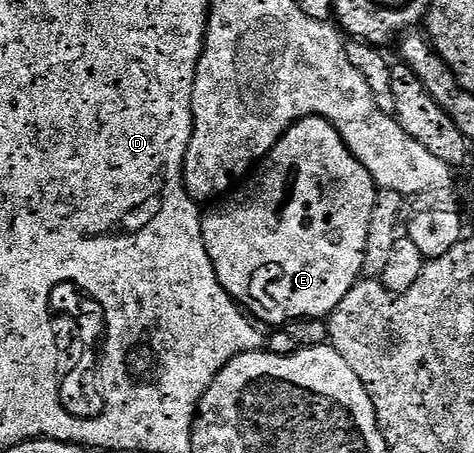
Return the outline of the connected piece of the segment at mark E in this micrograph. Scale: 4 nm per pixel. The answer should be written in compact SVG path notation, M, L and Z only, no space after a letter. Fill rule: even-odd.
M311 118L301 119L287 128L280 141L269 150L269 154L261 160L256 170L248 176L247 182L241 186L238 186L232 193L226 194L220 201L214 202L208 208L210 211L201 215L201 240L213 266L213 272L217 274L217 280L221 282L221 287L233 298L234 303L244 308L258 324L270 323L273 327L281 327L285 323L285 327L294 321L324 320L337 308L339 301L347 297L347 293L359 282L366 268L365 246L371 225L371 209L375 205L378 192L373 178L345 146L341 134L326 119Z

